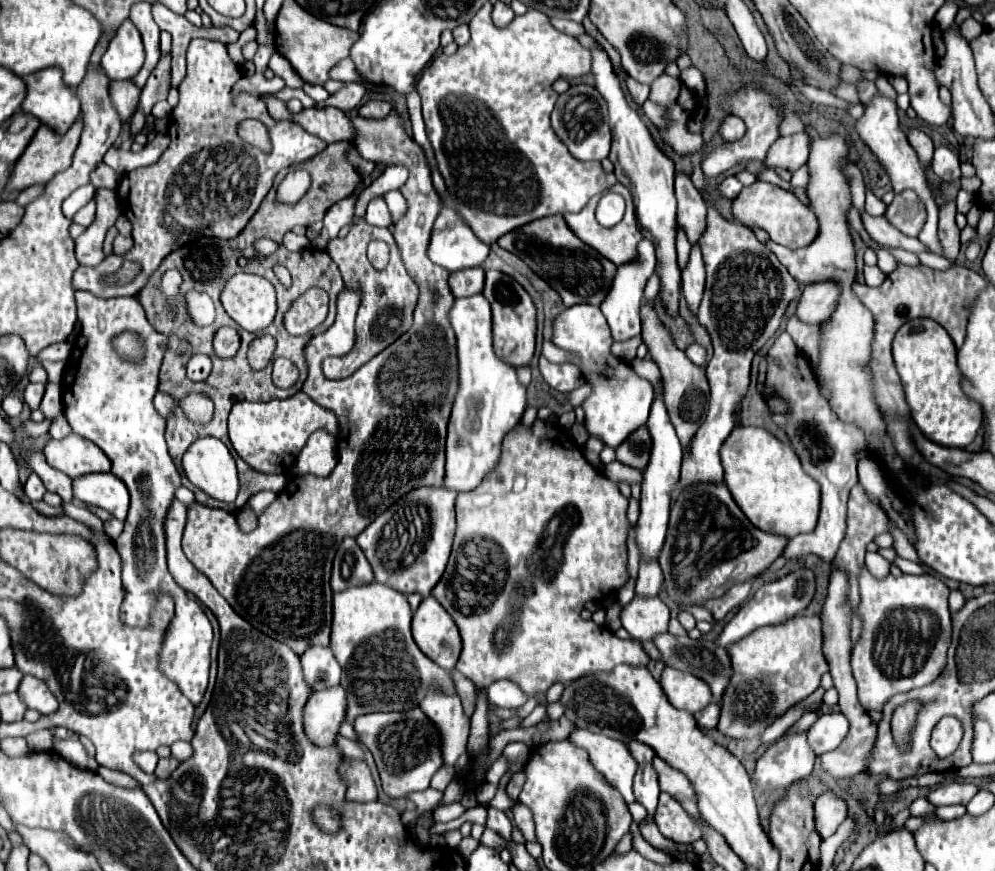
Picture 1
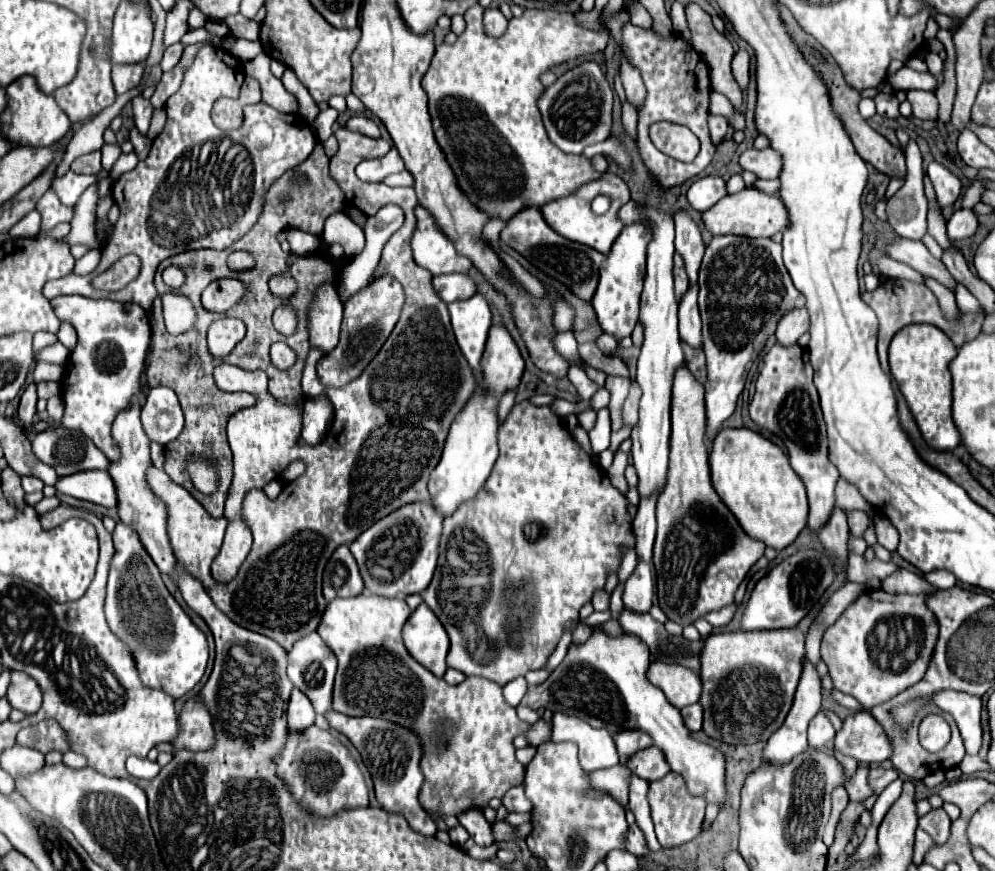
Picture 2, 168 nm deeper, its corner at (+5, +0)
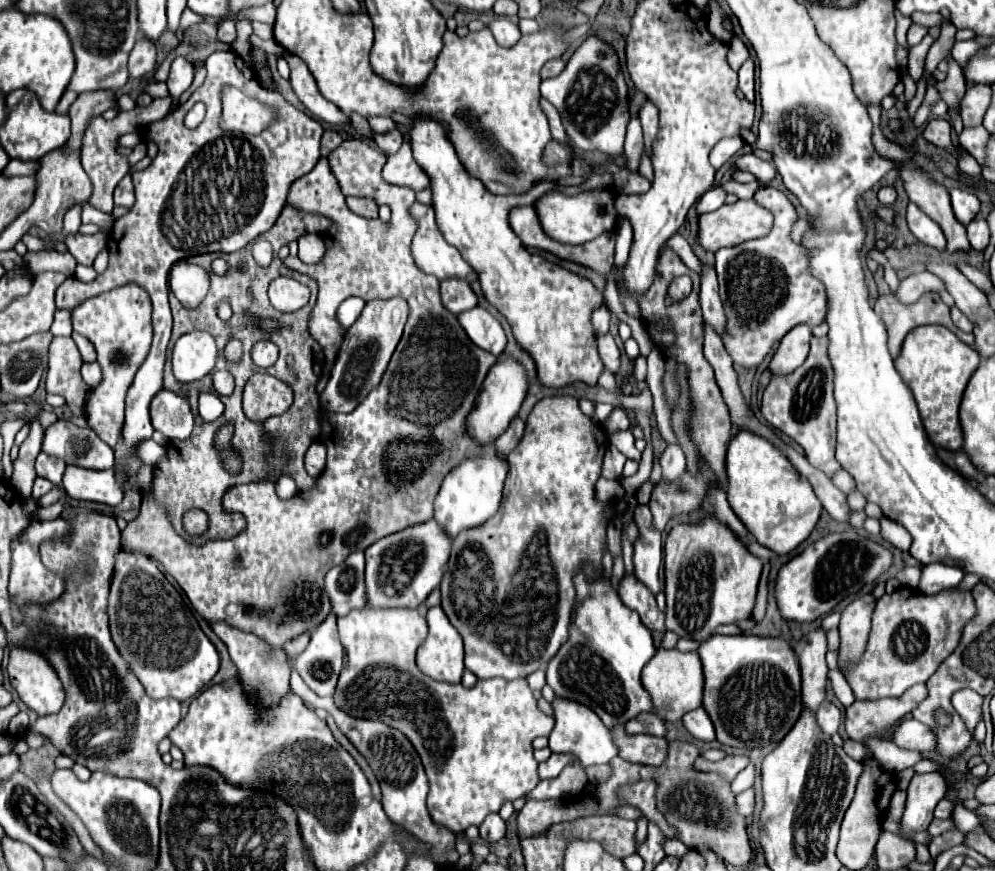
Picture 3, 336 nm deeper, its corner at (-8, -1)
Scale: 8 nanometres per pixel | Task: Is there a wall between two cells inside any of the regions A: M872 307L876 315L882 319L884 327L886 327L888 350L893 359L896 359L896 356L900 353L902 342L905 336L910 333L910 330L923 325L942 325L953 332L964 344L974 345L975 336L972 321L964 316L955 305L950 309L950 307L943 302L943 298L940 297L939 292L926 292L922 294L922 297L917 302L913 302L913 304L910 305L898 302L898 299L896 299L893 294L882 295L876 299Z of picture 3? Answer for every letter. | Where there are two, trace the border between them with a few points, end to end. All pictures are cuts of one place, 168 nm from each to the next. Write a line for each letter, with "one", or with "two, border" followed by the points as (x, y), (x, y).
A: two, border (951, 309), (950, 319), (962, 330), (972, 333)

